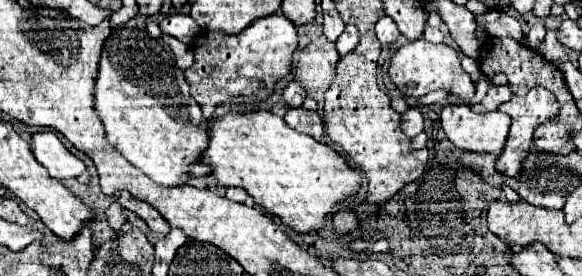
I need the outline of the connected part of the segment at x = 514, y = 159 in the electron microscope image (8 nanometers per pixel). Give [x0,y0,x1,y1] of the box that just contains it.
[497,86,559,178]

